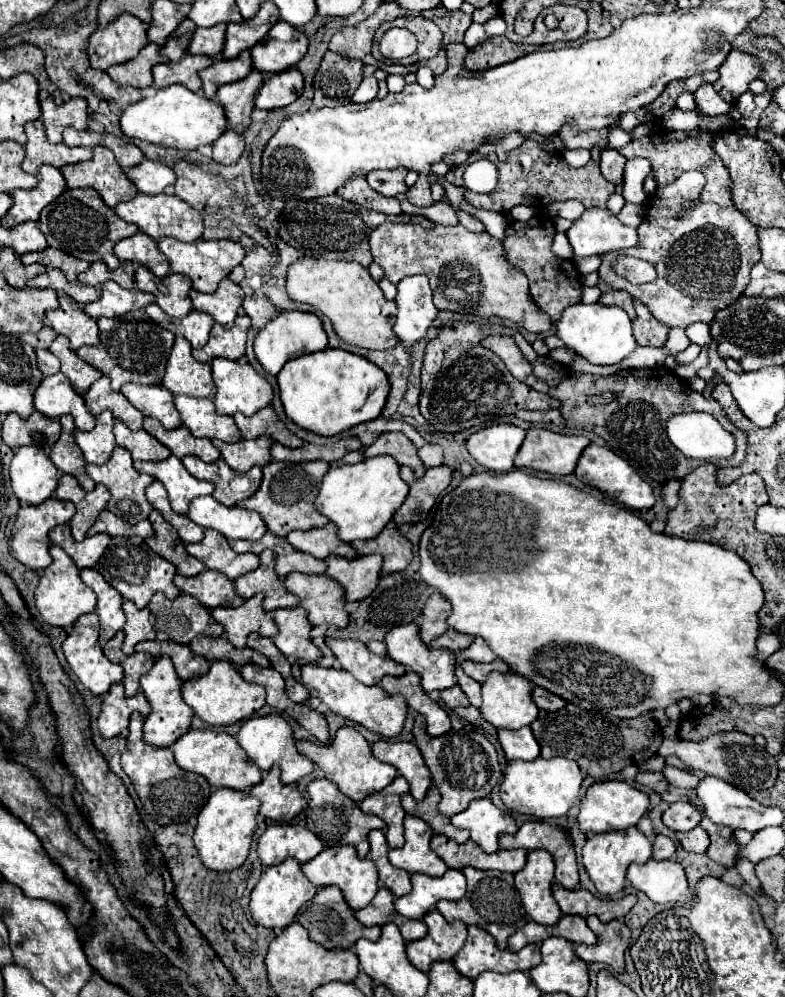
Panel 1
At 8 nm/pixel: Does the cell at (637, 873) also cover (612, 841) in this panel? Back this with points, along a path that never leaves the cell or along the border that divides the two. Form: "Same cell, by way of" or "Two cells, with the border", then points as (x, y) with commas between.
Two cells, with the border (627, 884), (626, 874), (628, 868), (630, 867), (630, 864), (645, 864), (652, 857)

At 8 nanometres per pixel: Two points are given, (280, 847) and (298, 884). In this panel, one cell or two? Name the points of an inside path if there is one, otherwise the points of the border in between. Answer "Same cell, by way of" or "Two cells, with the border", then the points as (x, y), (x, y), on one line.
Two cells, with the border (264, 868), (283, 864), (286, 858), (295, 858), (301, 865)

